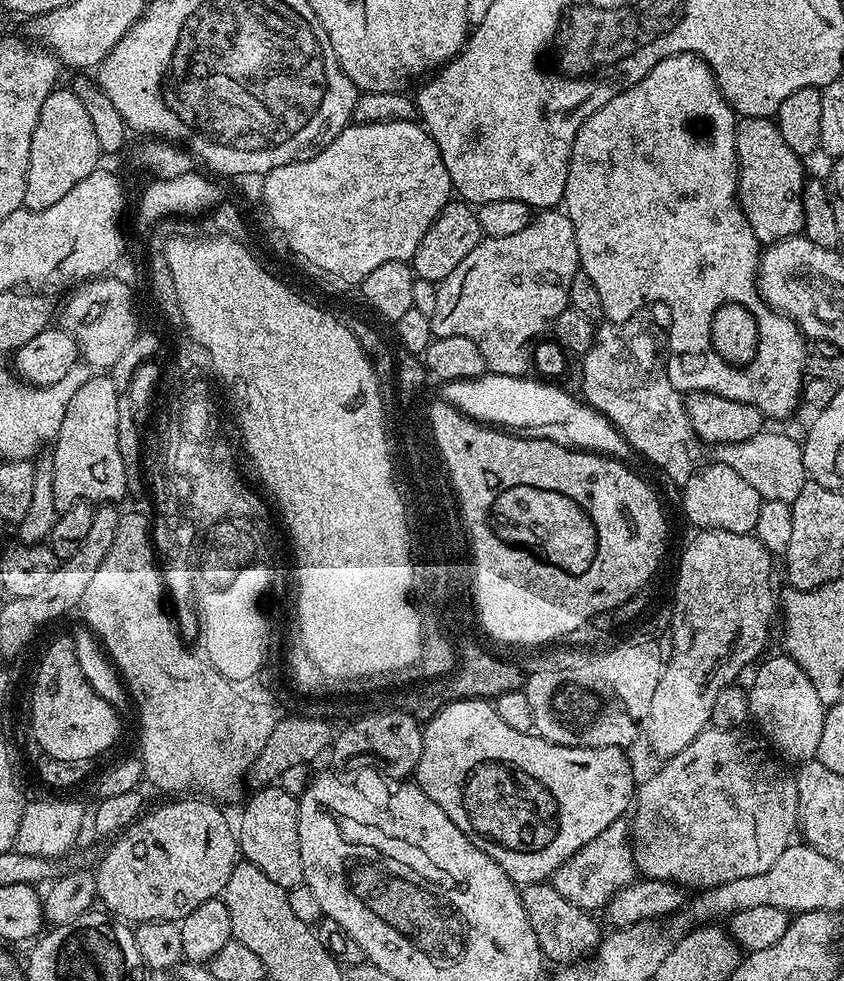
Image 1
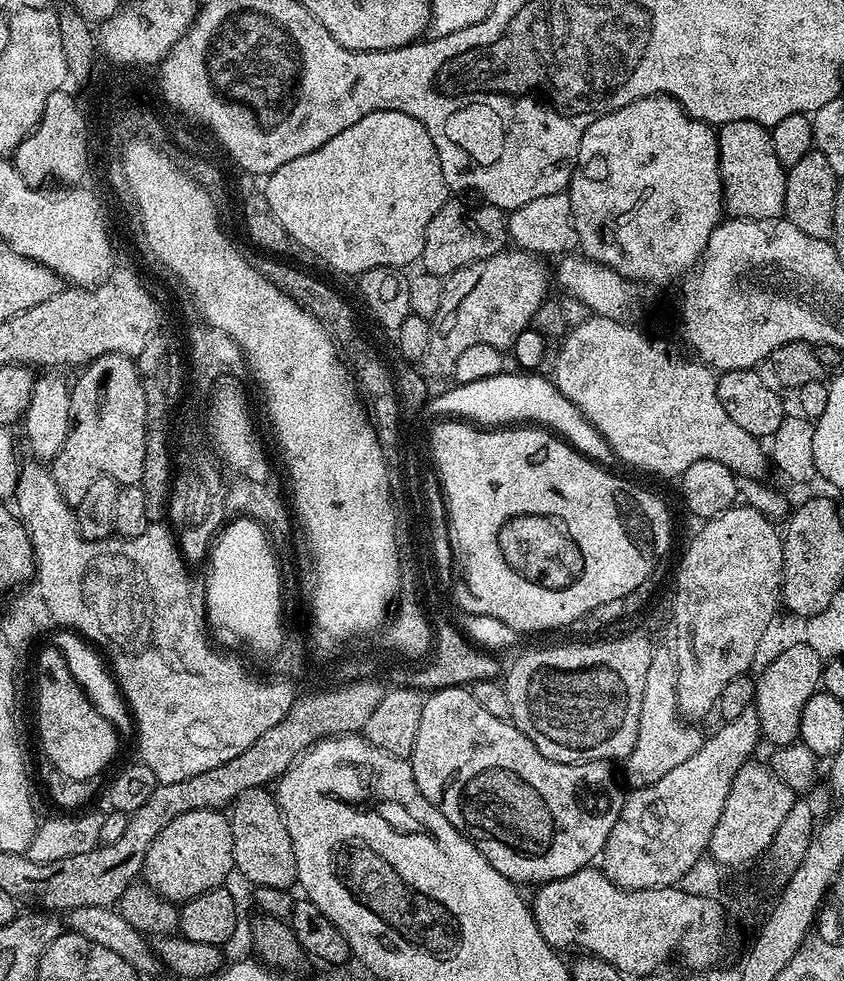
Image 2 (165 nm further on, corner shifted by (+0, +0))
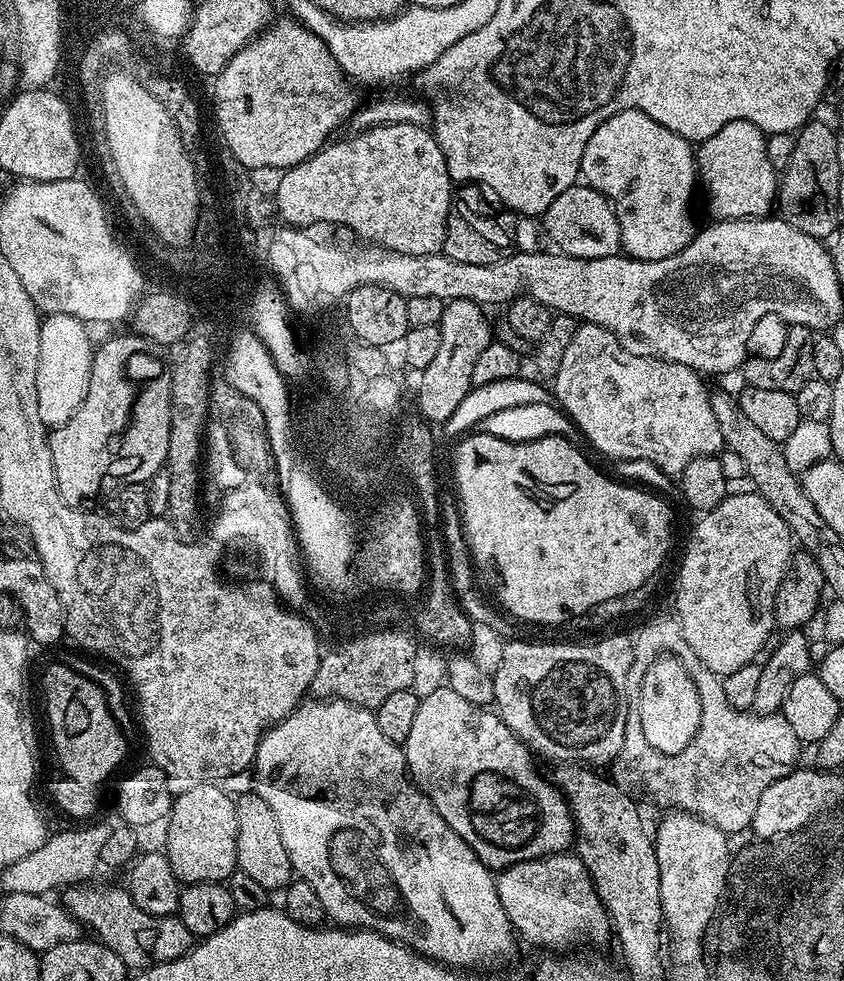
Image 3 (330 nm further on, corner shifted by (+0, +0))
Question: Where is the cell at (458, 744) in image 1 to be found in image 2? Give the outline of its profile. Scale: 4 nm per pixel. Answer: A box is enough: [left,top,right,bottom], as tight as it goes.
[410,686,624,886]

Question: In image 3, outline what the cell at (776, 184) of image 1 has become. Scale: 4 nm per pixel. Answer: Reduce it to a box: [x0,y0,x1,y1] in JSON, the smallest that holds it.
[695,120,778,220]

